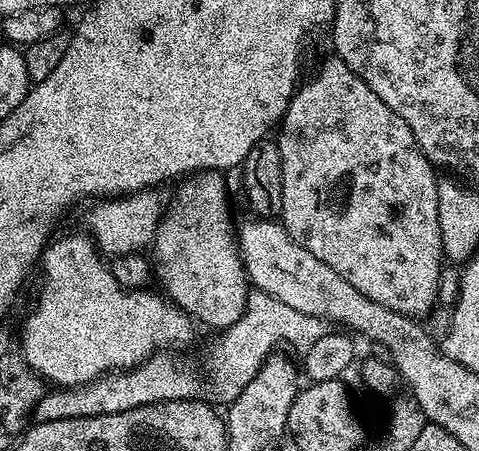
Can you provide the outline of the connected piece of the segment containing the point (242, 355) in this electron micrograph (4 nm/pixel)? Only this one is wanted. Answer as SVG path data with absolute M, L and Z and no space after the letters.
M253 288L247 295L246 307L238 322L228 329L221 330L208 345L202 355L200 366L188 366L178 359L168 349L159 350L153 353L142 364L133 369L117 371L97 377L90 384L67 386L61 389L54 389L45 392L43 399L33 409L33 420L35 422L53 422L55 420L74 418L97 418L98 415L118 414L121 411L130 411L135 407L153 405L166 401L202 401L213 407L227 407L234 399L245 390L246 384L254 379L254 375L261 369L264 358L269 353L275 352L280 345L294 347L297 351L309 349L326 332L325 322L317 317L304 315L300 311L274 299L261 289Z

